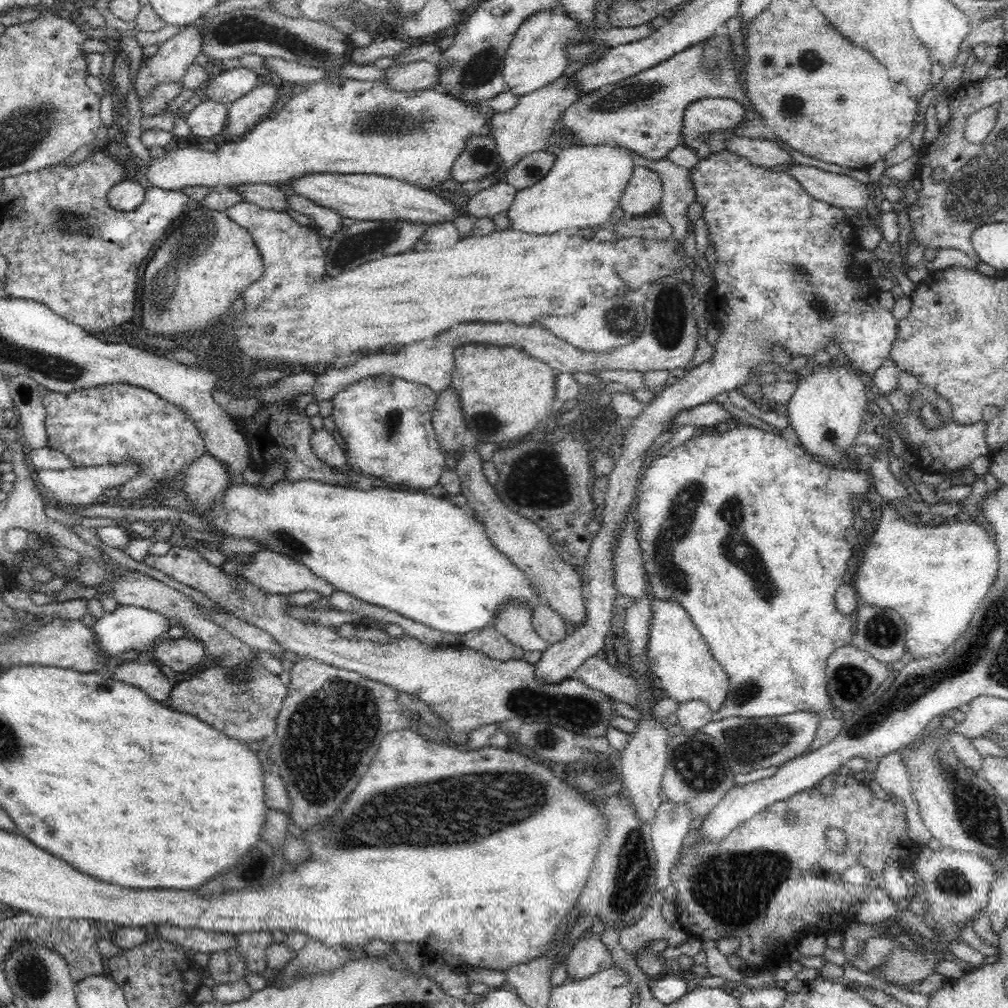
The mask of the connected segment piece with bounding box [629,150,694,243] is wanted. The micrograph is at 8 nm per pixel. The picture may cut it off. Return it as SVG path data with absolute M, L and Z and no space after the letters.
M630 151L635 166L648 168L658 177L663 184L663 195L661 196L660 211L666 216L667 222L672 227L671 236L677 242L684 242L688 232L687 208L694 202L694 187L690 181L690 173L687 168L677 166L670 160L650 160L644 156Z

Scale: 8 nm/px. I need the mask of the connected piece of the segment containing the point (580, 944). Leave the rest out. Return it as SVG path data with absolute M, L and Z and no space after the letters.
M592 933L576 942L565 965L568 982L580 982L608 969L618 968L600 937Z

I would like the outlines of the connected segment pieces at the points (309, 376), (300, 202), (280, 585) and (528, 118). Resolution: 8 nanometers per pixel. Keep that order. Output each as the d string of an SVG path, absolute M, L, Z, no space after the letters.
M304 370L296 372L295 375L290 375L279 380L273 387L268 387L261 392L261 400L273 402L282 400L282 398L290 398L294 394L305 394L311 392L316 384L318 373L312 373Z
M283 188L283 191L286 193L286 208L291 208L300 212L300 214L304 214L304 216L308 216L308 218L312 218L314 225L311 225L311 228L318 236L331 239L342 230L342 217L336 211L322 208L312 203L311 200L304 199L303 196L296 195L296 193L288 191L286 188Z
M262 549L258 554L254 554L254 560L250 566L241 566L240 564L232 564L232 562L225 561L222 565L222 571L229 573L234 570L238 574L244 574L246 578L249 578L260 590L265 594L290 594L300 591L316 591L320 593L321 600L310 604L311 607L327 608L329 606L326 602L326 597L330 596L334 592L335 588L332 583L326 580L320 579L320 577L314 575L308 566L300 563L300 561L292 560L290 557L280 555L279 552L274 552L268 549Z
M561 75L554 83L531 94L521 96L514 110L505 113L494 112L490 118L488 117L486 125L488 125L488 129L490 129L495 139L500 164L492 173L460 183L453 190L434 189L434 193L438 197L442 197L442 199L446 199L446 201L450 201L454 205L454 218L448 220L448 222L453 222L455 218L466 215L469 200L481 190L504 181L504 176L506 176L507 172L516 166L524 156L537 151L547 151L552 144L552 140L555 140L555 127L558 124L558 120L560 120L563 112L573 102L577 101L578 94L579 92L573 90L573 86L569 84L569 78Z

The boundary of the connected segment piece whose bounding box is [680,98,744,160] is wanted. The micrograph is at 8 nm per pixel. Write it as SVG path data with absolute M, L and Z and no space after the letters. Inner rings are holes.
M704 98L694 100L684 108L680 124L682 144L697 152L698 158L708 157L708 144L700 140L700 134L710 130L734 130L744 120L744 108L730 98Z

